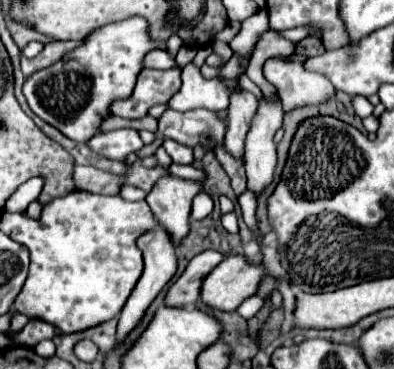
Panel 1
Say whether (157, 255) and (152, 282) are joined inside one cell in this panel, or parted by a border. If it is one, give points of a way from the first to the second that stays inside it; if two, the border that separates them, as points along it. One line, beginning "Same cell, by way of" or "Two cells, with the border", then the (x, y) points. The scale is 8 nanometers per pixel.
Same cell, by way of (160, 269)

